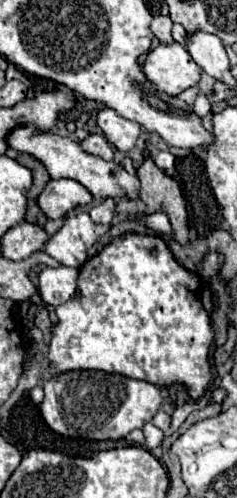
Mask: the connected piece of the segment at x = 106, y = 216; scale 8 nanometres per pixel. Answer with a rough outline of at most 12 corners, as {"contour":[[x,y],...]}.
{"contour":[[105,199],[89,211],[99,225],[109,225],[115,215],[115,201]]}

